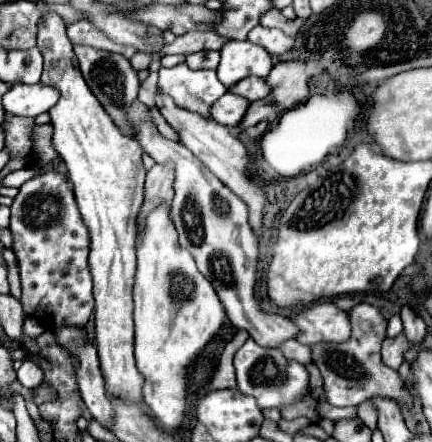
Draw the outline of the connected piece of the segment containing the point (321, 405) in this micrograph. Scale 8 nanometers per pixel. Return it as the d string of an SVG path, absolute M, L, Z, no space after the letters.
M318 402L316 410L322 418L334 421L340 420L340 418L358 418L358 406L342 408L330 406L328 402Z

